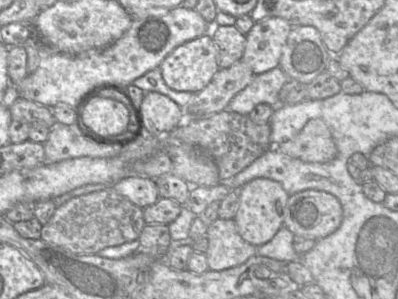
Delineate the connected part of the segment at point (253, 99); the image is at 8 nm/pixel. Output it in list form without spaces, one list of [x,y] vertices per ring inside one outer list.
[[[280,67],[255,75],[250,84],[230,101],[230,111],[248,115],[258,104],[279,105],[279,92],[291,78]]]

